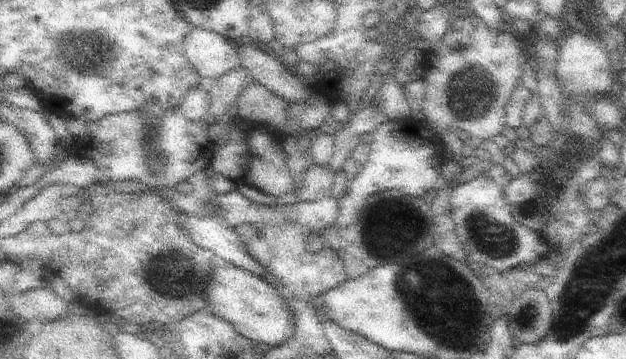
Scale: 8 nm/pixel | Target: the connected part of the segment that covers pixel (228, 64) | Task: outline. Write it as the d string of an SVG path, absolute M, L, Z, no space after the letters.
M193 27L185 37L185 54L207 85L241 66L238 50L225 37L201 27Z

